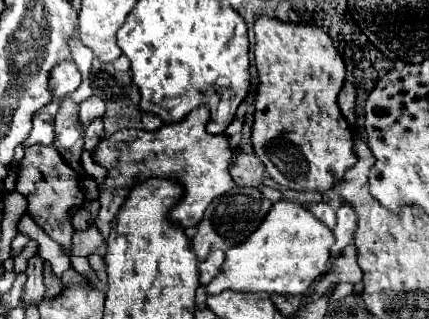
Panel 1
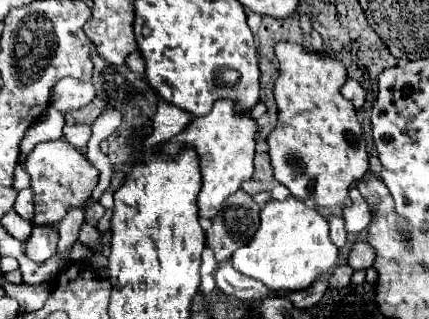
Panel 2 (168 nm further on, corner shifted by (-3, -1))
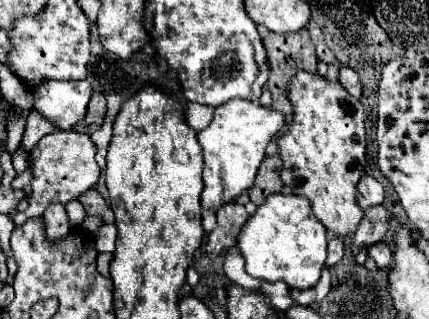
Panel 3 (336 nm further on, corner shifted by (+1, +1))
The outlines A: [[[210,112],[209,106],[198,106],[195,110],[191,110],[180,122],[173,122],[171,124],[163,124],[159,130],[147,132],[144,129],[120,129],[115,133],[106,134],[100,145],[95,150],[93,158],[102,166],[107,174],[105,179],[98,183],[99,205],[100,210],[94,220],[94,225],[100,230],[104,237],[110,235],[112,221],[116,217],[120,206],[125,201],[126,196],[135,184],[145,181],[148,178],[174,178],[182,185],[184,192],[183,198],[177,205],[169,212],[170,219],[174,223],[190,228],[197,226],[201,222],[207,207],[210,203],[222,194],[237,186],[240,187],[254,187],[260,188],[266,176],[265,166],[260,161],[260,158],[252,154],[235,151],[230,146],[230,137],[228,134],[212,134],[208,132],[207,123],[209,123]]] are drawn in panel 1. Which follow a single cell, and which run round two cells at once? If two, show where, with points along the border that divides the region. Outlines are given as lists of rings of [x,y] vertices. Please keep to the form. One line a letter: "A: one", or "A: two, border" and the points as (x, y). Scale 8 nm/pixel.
A: two, border (235, 151), (234, 159), (228, 170), (231, 178), (237, 185)

